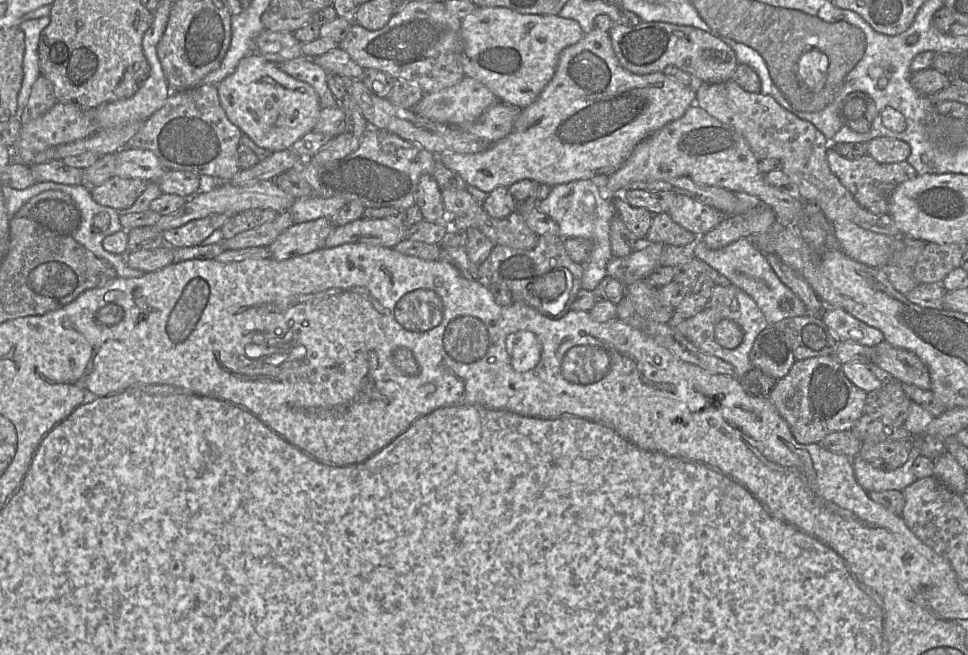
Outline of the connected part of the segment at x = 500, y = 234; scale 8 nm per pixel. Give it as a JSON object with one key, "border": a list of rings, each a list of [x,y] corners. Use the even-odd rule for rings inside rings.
{"border":[[[484,209],[476,214],[476,228],[495,245],[508,246],[513,249],[531,250],[539,239],[524,221],[521,214],[514,211],[505,218],[489,216]]]}

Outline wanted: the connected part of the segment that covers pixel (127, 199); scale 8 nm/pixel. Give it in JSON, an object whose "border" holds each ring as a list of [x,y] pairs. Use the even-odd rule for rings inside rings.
{"border":[[[113,176],[102,184],[90,187],[93,199],[104,206],[116,210],[131,207],[149,185],[143,179]]]}

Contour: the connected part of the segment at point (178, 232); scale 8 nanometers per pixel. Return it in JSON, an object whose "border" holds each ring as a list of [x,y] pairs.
{"border":[[[212,214],[201,219],[192,220],[185,225],[167,230],[163,233],[165,244],[172,248],[200,245],[215,230],[234,215]]]}

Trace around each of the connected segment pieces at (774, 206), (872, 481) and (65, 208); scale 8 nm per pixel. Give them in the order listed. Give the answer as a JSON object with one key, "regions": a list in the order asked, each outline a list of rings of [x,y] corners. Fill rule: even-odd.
{"regions":[[[[694,103],[681,118],[668,123],[641,141],[625,163],[608,178],[595,182],[599,184],[609,198],[613,198],[622,195],[624,191],[628,190],[628,185],[633,182],[687,177],[698,185],[714,186],[733,193],[743,192],[755,196],[760,200],[760,205],[765,205],[775,212],[781,224],[794,226],[800,218],[804,201],[792,191],[783,191],[768,184],[765,175],[759,171],[759,162],[745,138],[734,127],[720,122]]],[[[912,448],[905,464],[893,471],[883,471],[870,465],[858,454],[852,459],[854,475],[858,484],[867,492],[902,491],[916,480],[913,463],[918,456],[922,456],[919,449]]],[[[47,190],[32,197],[17,213],[52,231],[70,235],[81,222],[81,213],[71,196],[60,190]]]]}

